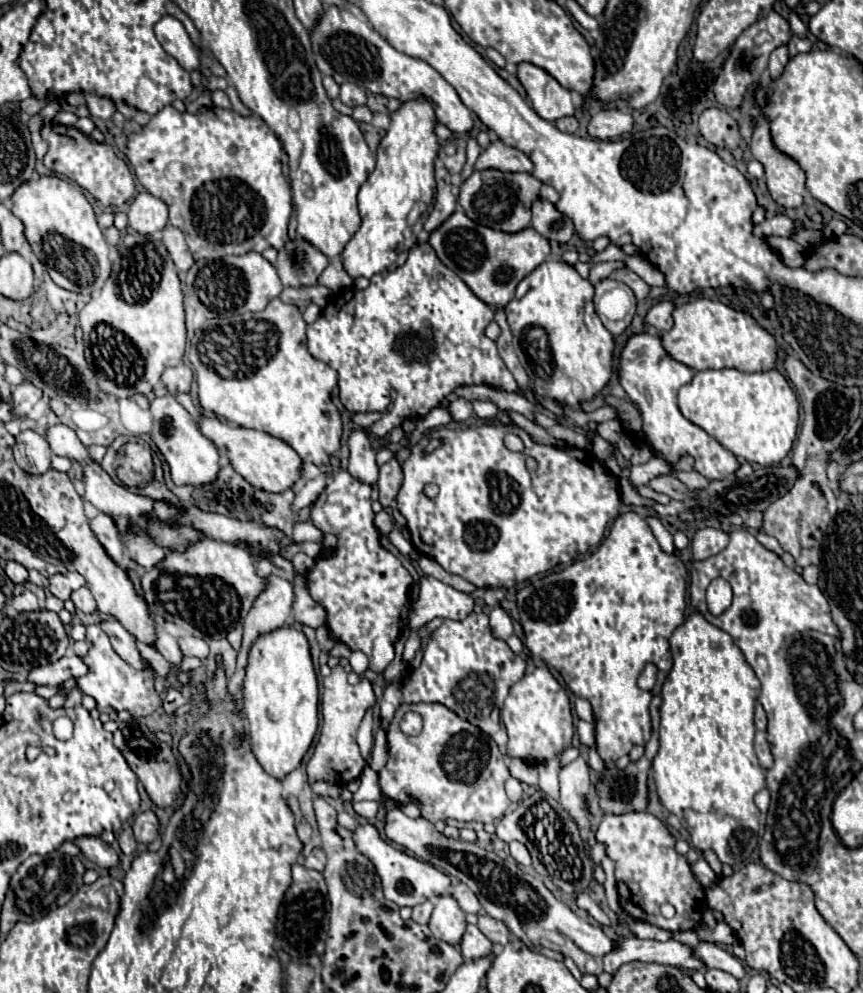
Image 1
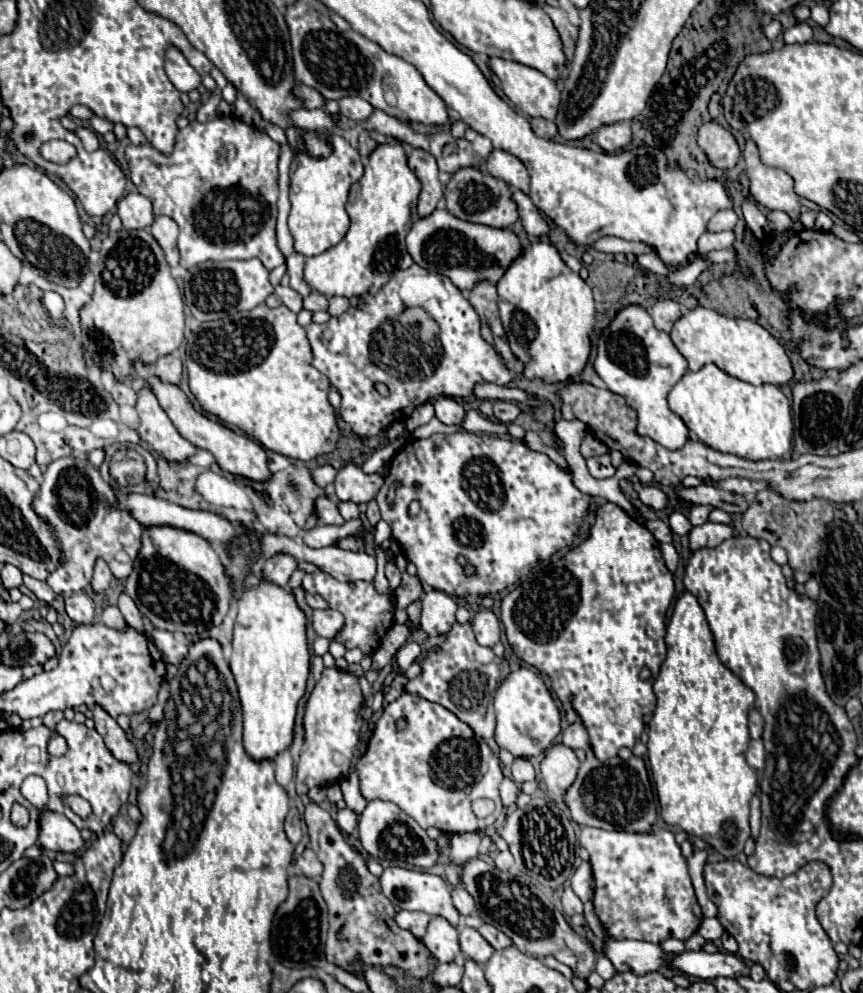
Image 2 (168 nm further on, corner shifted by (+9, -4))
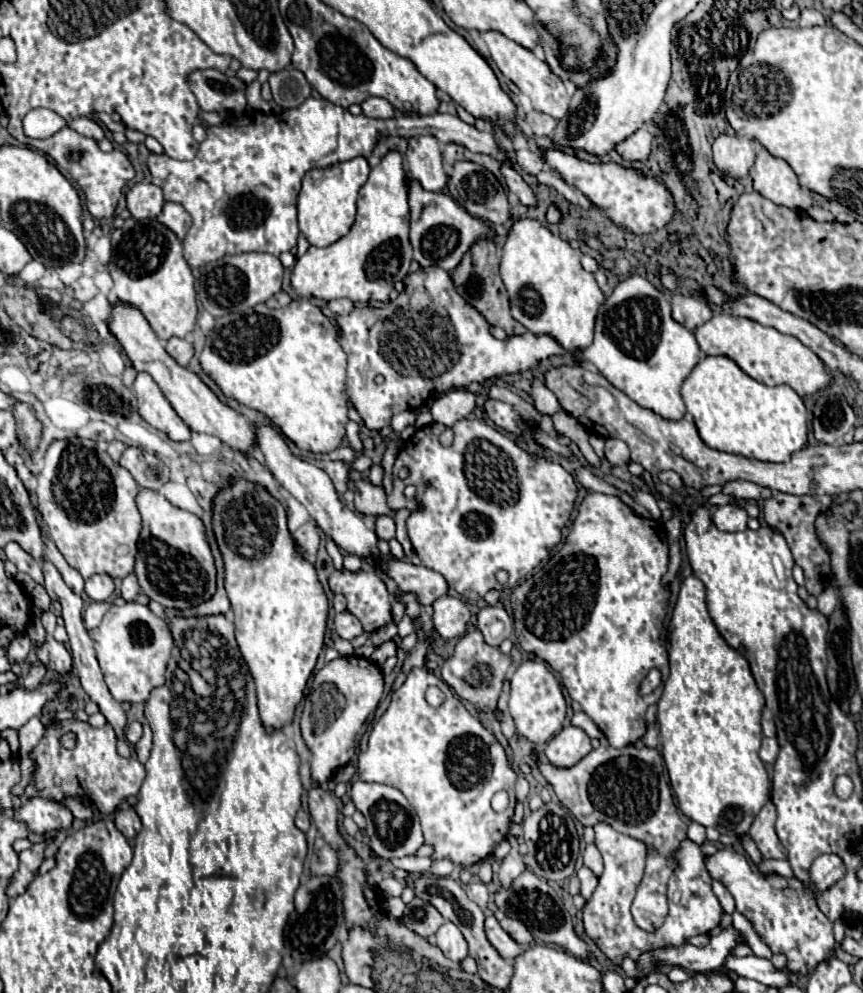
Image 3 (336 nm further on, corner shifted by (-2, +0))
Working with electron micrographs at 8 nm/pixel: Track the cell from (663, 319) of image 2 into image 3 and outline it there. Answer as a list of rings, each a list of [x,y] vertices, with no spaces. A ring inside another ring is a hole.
[[[679,293],[671,297],[671,311],[673,311],[673,319],[689,331],[713,317],[713,311],[709,309],[707,303]]]

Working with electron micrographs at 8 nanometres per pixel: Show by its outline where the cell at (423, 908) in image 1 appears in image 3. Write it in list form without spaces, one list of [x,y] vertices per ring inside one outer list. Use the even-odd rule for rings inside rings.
[[[413,899],[407,907],[405,907],[405,915],[403,915],[405,925],[415,931],[421,937],[431,937],[435,935],[435,931],[443,925],[443,917],[441,913],[427,901],[421,899]]]

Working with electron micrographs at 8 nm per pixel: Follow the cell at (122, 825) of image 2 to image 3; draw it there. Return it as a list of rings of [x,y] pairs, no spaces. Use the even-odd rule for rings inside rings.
[[[121,805],[119,811],[113,815],[113,819],[115,819],[115,825],[119,827],[119,831],[121,831],[129,841],[133,841],[135,835],[141,831],[141,819],[139,819],[139,815],[135,813],[135,809],[129,807],[129,805]]]

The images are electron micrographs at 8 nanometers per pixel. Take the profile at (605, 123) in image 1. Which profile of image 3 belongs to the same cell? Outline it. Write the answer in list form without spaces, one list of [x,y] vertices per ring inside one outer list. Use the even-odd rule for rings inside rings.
[[[637,129],[625,141],[615,145],[615,151],[629,161],[643,161],[651,153],[651,133],[647,129]]]

